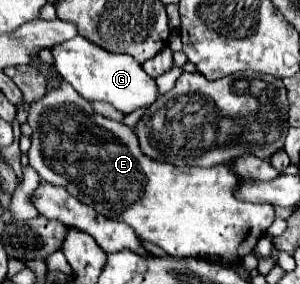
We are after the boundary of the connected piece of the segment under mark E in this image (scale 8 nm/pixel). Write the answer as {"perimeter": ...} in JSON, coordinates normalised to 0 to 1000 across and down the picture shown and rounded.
{"perimeter":[[[107,201],[107,229],[153,278],[200,285],[193,306],[173,306],[160,292],[160,327],[140,349],[93,370],[93,440],[107,454],[107,518],[93,532],[93,553],[100,581],[133,609],[147,637],[207,658],[220,651],[220,665],[240,673],[240,687],[253,687],[267,708],[287,708],[293,722],[320,729],[320,743],[360,757],[367,771],[400,771],[427,785],[467,842],[527,863],[560,898],[620,898],[667,912],[687,905],[727,926],[787,926],[813,898],[847,884],[853,849],[887,820],[887,806],[920,771],[913,729],[780,701],[773,673],[793,644],[793,623],[767,602],[760,581],[587,588],[480,546],[440,454],[413,433],[313,398],[307,363],[260,335],[247,306],[193,264],[180,229],[133,215],[133,201]]]}

